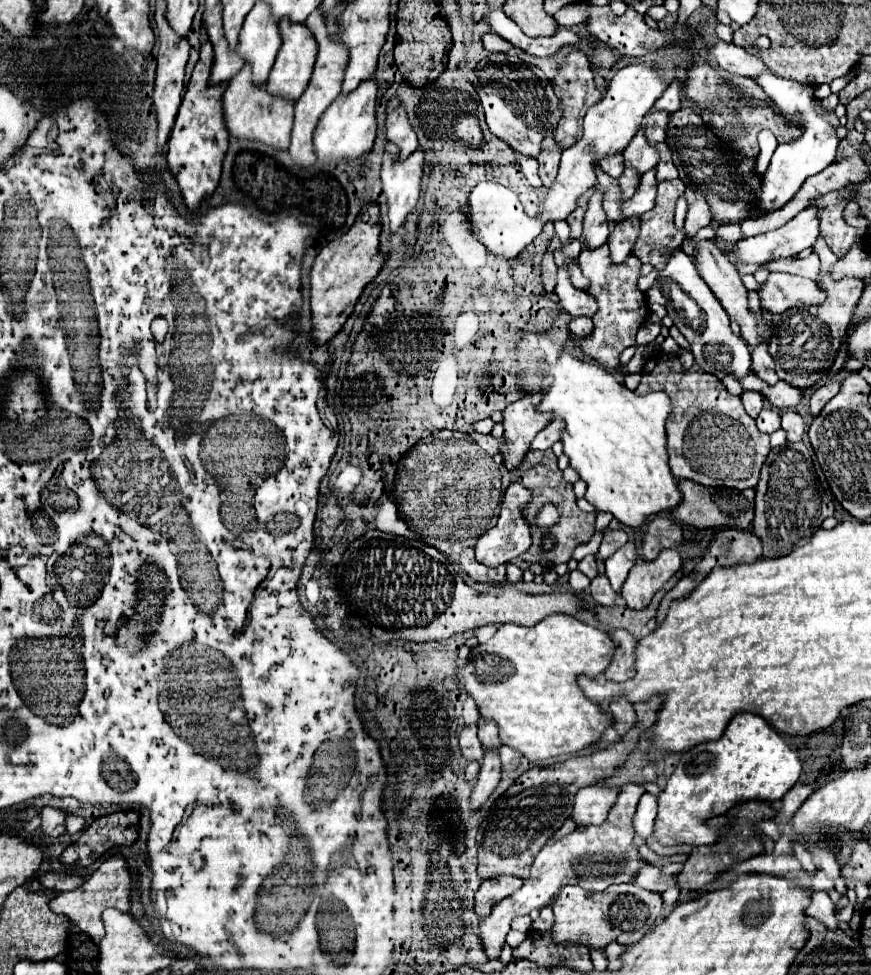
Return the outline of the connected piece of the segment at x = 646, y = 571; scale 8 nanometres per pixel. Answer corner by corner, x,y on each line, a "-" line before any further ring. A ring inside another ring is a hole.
662,549
654,561
636,563
620,591
630,609
648,607
654,593
682,567
682,557
674,549

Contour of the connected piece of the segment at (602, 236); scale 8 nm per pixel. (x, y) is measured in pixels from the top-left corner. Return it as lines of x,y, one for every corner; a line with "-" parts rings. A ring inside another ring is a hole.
596,193
588,201
588,209
584,215
582,223
582,245
588,249
596,249
604,245
608,239
608,223
606,223
606,213
602,209
602,195

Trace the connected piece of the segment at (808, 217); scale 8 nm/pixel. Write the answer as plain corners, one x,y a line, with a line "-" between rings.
808,207
804,211
800,211
794,219
790,219
784,227
780,229
774,229
774,231
768,231
768,233
762,233
762,235
756,235
756,237
746,237
746,239
740,239
732,249
728,251
722,251
728,261
738,269
740,265
766,265
774,259
782,259
782,257
794,257
798,255
800,251
812,247
812,243
816,241
818,237
818,215
816,215
816,209
814,207

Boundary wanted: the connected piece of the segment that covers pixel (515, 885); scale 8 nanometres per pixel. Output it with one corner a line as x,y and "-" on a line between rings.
500,875
500,877
486,879
476,893
476,913
482,919
488,917
492,911
492,905
496,901
502,901
504,897
512,895
514,891
518,891
522,887
522,883
524,883
524,879
514,877
514,875

